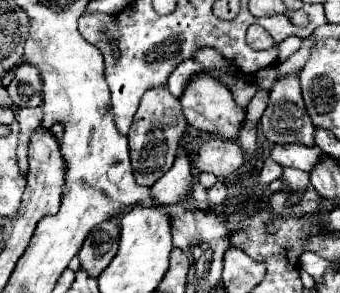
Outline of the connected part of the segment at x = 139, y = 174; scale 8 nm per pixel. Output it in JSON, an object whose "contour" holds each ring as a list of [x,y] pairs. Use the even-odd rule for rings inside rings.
{"contour":[[[166,86],[150,88],[144,92],[128,132],[132,170],[138,184],[154,184],[154,180],[158,180],[174,162],[178,142],[186,130],[186,118],[182,116],[180,108],[182,106],[178,104],[178,98],[174,98]]]}

